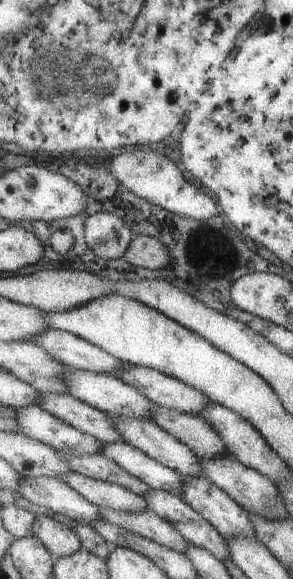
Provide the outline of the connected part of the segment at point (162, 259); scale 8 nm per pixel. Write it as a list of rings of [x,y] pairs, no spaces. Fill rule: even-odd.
[[[138,234],[123,257],[133,266],[153,271],[160,271],[170,264],[168,248],[160,240]]]

